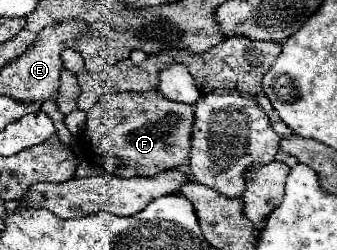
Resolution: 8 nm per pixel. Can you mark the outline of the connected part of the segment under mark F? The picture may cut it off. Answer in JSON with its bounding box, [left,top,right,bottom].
[80,90,194,176]

